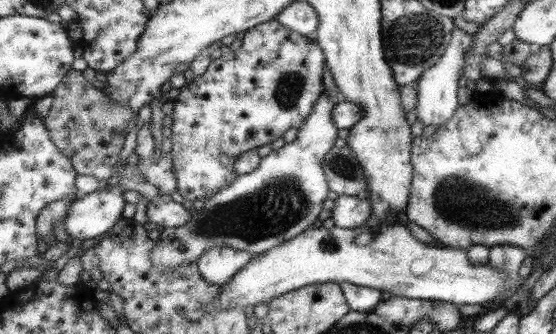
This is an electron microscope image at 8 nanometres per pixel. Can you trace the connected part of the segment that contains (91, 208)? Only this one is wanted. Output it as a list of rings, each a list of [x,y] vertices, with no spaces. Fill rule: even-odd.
[[[119,185],[81,195],[68,211],[64,228],[71,240],[99,238],[122,218],[126,200]]]

